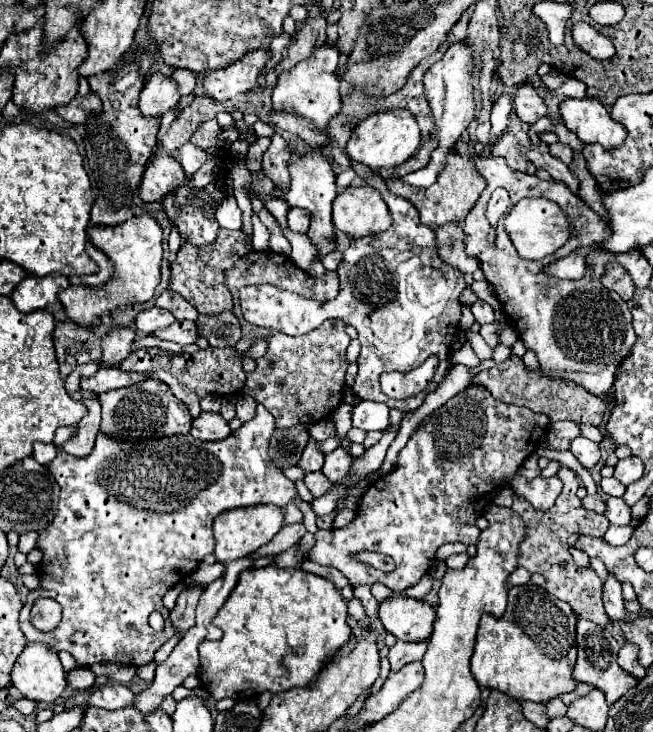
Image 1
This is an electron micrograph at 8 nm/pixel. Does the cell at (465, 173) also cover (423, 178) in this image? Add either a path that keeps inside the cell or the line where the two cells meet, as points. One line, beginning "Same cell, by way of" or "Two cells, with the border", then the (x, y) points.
Two cells, with the border (404, 182), (406, 182), (408, 185), (414, 186), (415, 188), (430, 188), (437, 181), (439, 174), (443, 171), (448, 156)

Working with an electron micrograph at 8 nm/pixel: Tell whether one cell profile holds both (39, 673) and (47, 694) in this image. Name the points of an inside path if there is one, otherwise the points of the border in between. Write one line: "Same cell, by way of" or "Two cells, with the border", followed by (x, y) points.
Same cell, by way of (45, 684)

